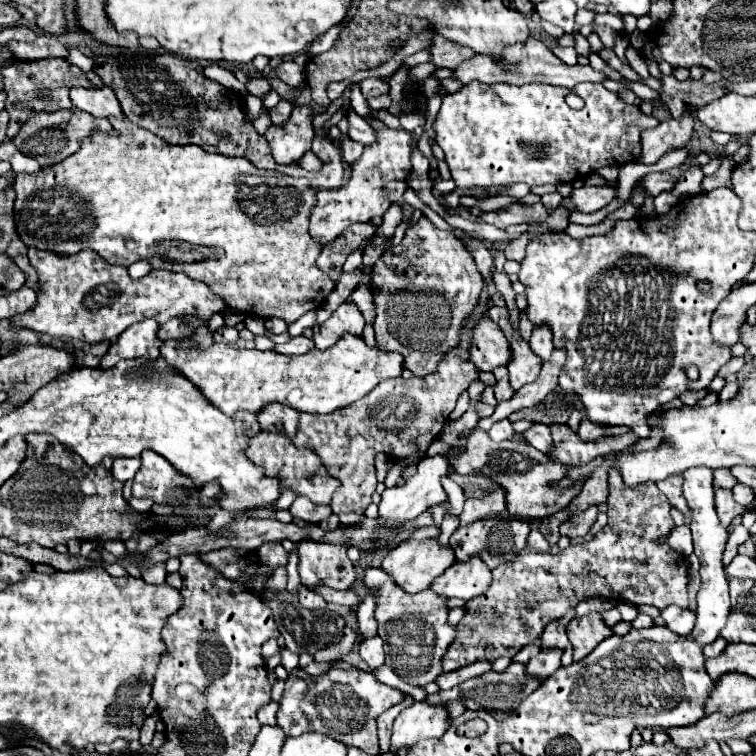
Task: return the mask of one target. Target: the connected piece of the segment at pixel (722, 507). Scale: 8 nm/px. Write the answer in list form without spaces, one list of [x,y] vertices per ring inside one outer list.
[[[716,488],[716,512],[718,512],[720,524],[730,526],[734,516],[738,516],[738,514],[744,514],[744,512],[746,512],[746,506],[742,506],[742,504],[734,502],[732,490]]]

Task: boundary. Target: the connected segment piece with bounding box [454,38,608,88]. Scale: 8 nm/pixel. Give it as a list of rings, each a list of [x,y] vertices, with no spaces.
[[[530,38],[522,44],[512,44],[504,48],[504,54],[500,60],[492,60],[492,56],[474,56],[472,60],[464,60],[460,68],[454,70],[454,78],[458,78],[462,84],[468,84],[472,80],[494,84],[494,82],[506,82],[506,84],[526,84],[526,82],[546,82],[554,86],[574,88],[580,82],[604,82],[608,76],[604,72],[594,70],[592,66],[566,66],[560,58],[556,58],[548,46],[544,46],[540,40]]]

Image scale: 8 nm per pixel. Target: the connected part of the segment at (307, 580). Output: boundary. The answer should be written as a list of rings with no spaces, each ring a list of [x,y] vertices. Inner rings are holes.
[[[300,542],[298,552],[298,572],[306,588],[330,586],[334,590],[348,590],[356,580],[354,566],[346,554],[346,546]]]

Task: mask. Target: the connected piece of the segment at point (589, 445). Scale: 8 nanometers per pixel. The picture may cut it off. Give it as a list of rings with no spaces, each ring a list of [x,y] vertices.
[[[552,424],[548,427],[552,430],[552,438],[554,438],[554,452],[550,456],[552,458],[556,456],[560,462],[566,462],[566,464],[572,464],[572,466],[588,464],[596,456],[608,456],[612,452],[622,452],[622,448],[630,448],[632,444],[638,442],[638,436],[634,432],[626,432],[626,434],[620,434],[620,436],[602,436],[598,440],[582,440],[566,424]]]

